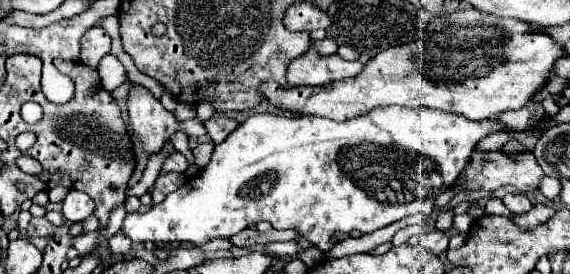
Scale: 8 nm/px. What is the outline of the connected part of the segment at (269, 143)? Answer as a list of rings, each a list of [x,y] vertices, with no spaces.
[[[390,106],[390,108],[372,110],[372,114],[364,114],[364,116],[352,118],[352,120],[344,120],[344,122],[336,122],[336,120],[328,120],[328,118],[320,118],[320,116],[282,116],[282,114],[268,114],[268,112],[266,114],[252,114],[224,142],[214,146],[212,158],[210,158],[208,166],[204,168],[202,176],[186,180],[176,192],[168,194],[164,202],[152,206],[148,212],[130,212],[130,214],[126,214],[120,232],[124,236],[130,236],[132,242],[146,242],[146,240],[172,242],[172,240],[178,240],[178,242],[194,242],[194,244],[202,246],[202,244],[206,244],[212,238],[230,238],[230,236],[238,234],[240,230],[244,230],[246,226],[256,224],[260,220],[266,220],[278,230],[286,230],[286,228],[298,230],[304,238],[314,242],[320,250],[328,250],[330,248],[330,236],[334,236],[336,232],[360,230],[362,234],[368,234],[368,232],[384,228],[384,226],[388,226],[388,224],[392,224],[396,220],[402,220],[402,218],[406,218],[410,214],[418,214],[420,212],[424,216],[430,216],[430,212],[434,208],[434,198],[440,192],[448,190],[456,182],[462,166],[466,164],[466,160],[472,154],[472,150],[476,148],[476,144],[482,138],[486,138],[490,134],[496,134],[496,132],[510,132],[510,130],[506,126],[502,126],[498,120],[472,122],[472,120],[464,118],[462,114],[448,114],[448,112],[428,110],[428,108],[406,110],[406,108]]]

